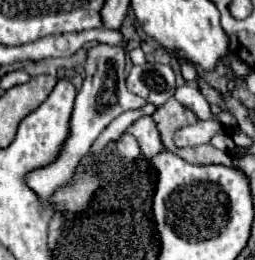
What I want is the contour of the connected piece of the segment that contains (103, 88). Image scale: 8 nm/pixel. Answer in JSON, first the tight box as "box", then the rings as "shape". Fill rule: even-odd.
{"box":[25,44,145,206],"shape":[[[97,44],[87,50],[85,80],[75,98],[75,108],[73,108],[71,122],[69,122],[69,136],[61,144],[55,160],[51,160],[47,166],[27,172],[27,176],[25,176],[25,184],[37,194],[37,198],[41,200],[43,206],[49,206],[51,196],[57,190],[61,190],[65,184],[69,184],[79,160],[89,152],[91,144],[97,140],[97,136],[103,132],[103,128],[107,128],[119,114],[123,114],[127,110],[135,110],[145,104],[143,98],[139,98],[127,90],[127,86],[123,82],[123,64],[125,64],[125,50],[119,50],[115,46]]]}

